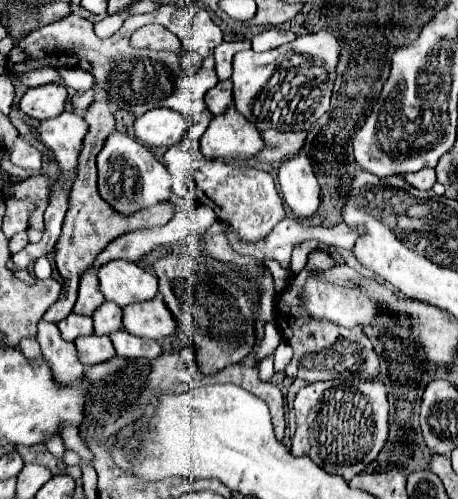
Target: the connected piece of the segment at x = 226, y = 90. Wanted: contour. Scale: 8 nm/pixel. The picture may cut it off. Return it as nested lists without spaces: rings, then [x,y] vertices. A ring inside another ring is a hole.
[[[222,80],[218,82],[208,94],[206,94],[206,104],[208,110],[214,116],[220,116],[228,110],[228,106],[232,106],[232,80]]]

